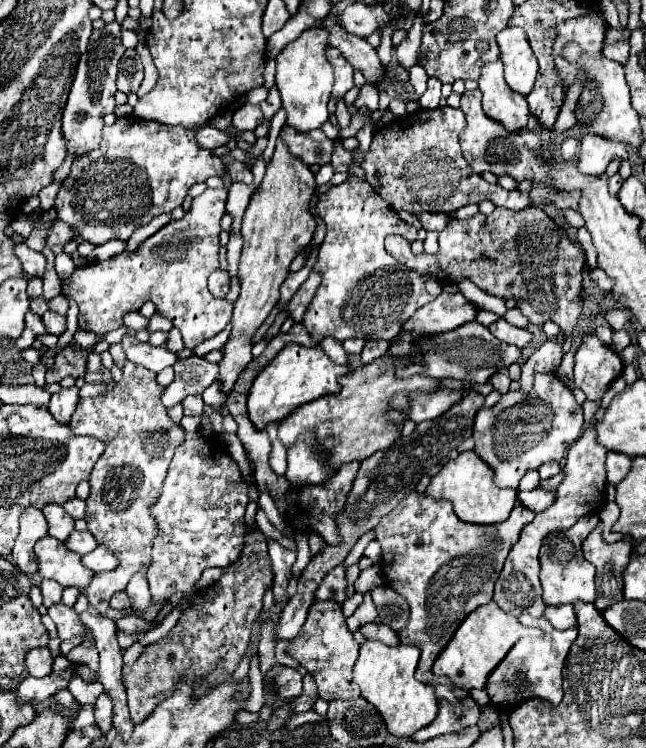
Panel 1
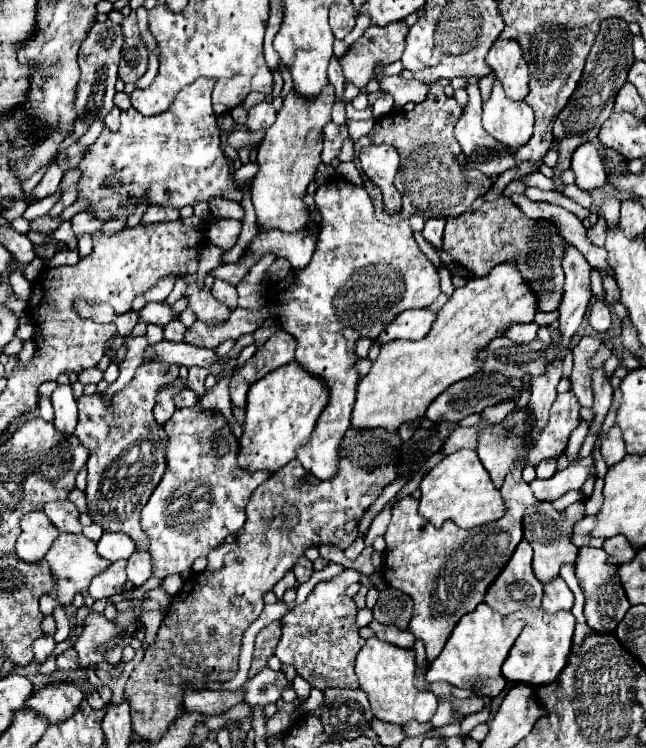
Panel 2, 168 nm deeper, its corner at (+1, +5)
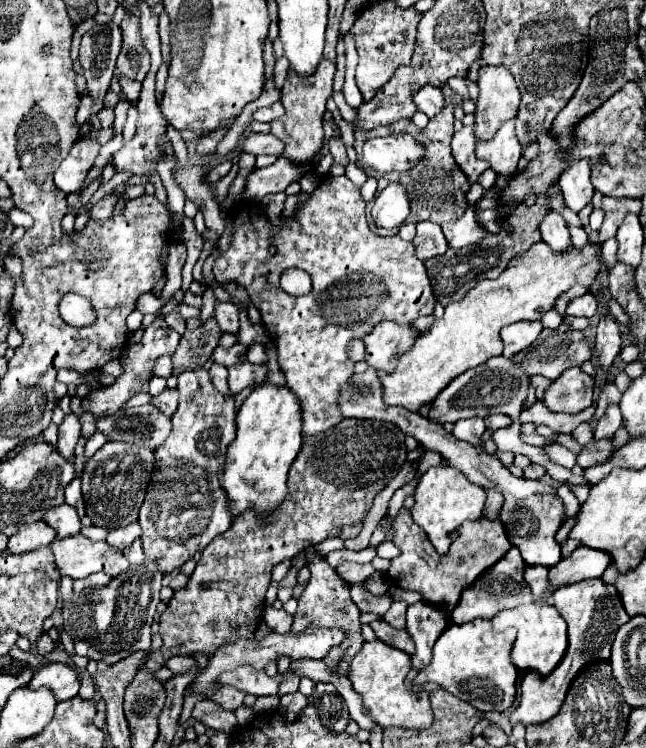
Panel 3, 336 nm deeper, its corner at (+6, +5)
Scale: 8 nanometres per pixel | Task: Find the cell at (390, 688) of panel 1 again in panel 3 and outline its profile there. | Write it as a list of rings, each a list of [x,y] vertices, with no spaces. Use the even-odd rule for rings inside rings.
[[[374,639],[364,643],[356,657],[350,661],[348,679],[352,681],[352,689],[362,697],[364,711],[378,723],[380,727],[404,727],[404,729],[428,729],[434,721],[428,693],[408,691],[404,681],[408,671],[412,669],[412,659],[400,649],[392,649],[386,643]]]

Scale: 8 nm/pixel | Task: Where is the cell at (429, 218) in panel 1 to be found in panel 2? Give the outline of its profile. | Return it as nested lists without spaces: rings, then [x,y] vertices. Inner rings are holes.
[[[427,219],[425,221],[425,229],[423,229],[423,237],[429,243],[433,243],[435,247],[441,247],[443,227],[445,227],[445,219]]]

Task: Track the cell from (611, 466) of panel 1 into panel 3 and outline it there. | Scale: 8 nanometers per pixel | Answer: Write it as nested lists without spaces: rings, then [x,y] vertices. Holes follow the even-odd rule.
[[[610,403],[606,407],[606,413],[598,419],[598,427],[594,431],[594,437],[596,439],[606,439],[606,437],[612,437],[618,427],[622,425],[622,415],[620,415],[620,407],[618,403]]]

